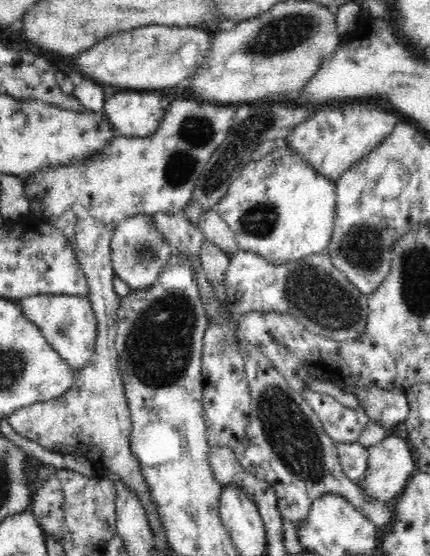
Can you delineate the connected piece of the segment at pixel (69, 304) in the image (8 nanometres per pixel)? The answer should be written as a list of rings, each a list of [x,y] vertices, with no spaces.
[[[37,294],[23,298],[18,304],[24,317],[40,329],[46,341],[72,370],[79,371],[92,360],[97,345],[98,321],[87,294]]]

